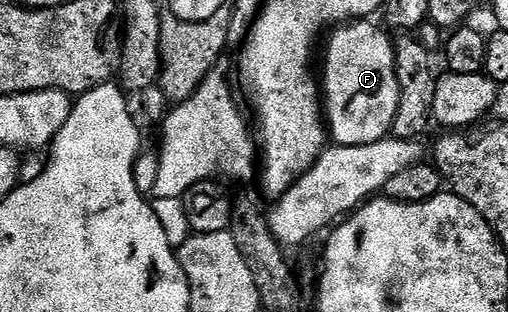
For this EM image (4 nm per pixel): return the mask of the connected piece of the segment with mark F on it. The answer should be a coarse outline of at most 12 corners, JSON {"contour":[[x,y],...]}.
{"contour":[[369,20],[328,35],[323,114],[371,144],[399,108],[395,42]]}

